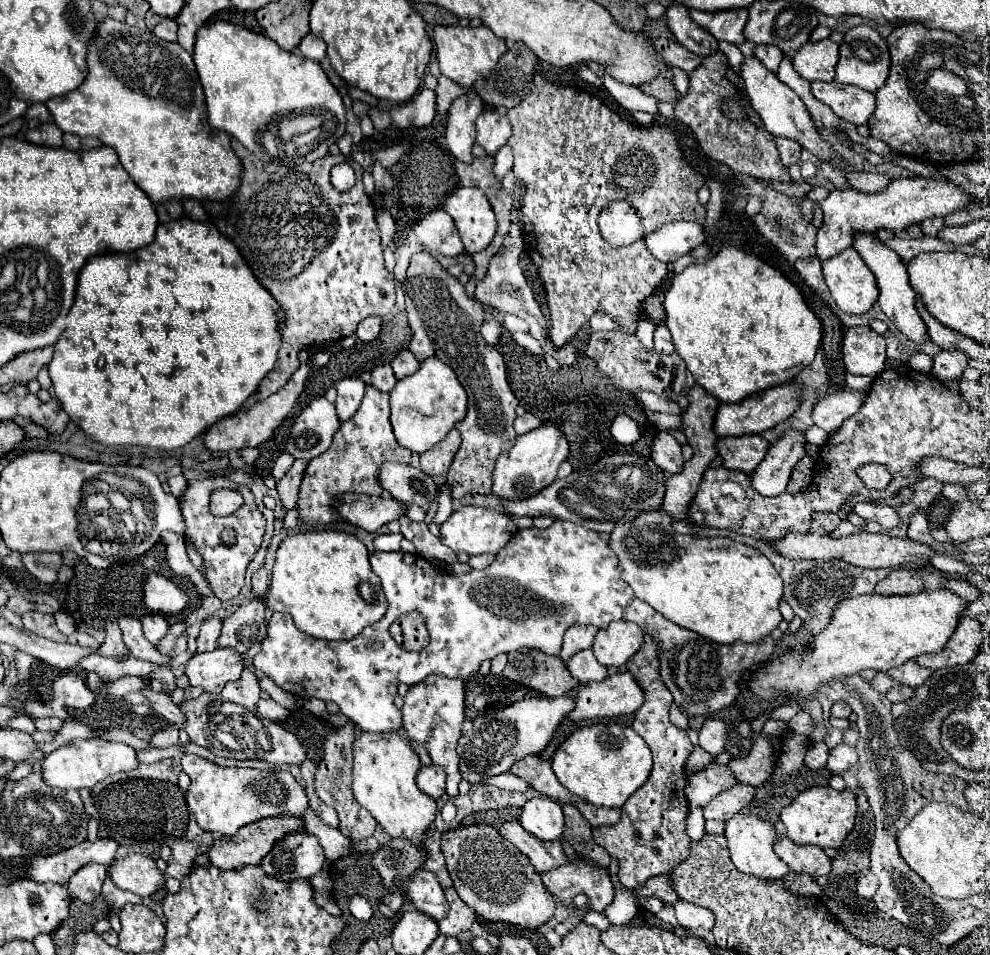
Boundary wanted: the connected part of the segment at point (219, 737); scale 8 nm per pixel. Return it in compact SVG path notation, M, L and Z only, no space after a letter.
M251 663L243 669L241 679L225 685L225 689L219 695L203 693L197 699L179 703L179 709L185 715L185 725L181 729L189 735L193 743L213 751L219 757L263 759L277 765L301 765L307 755L299 739L293 733L285 731L281 725L257 717L255 703L259 695L259 677Z

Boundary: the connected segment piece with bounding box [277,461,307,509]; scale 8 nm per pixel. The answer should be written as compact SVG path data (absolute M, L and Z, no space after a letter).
M295 461L289 473L281 481L277 481L277 491L281 495L285 509L293 509L297 505L297 491L299 491L299 483L305 473L305 467L307 467L307 461Z

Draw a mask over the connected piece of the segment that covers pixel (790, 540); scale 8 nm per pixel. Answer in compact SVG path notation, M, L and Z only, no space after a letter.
M859 531L841 539L833 539L829 535L817 535L817 533L789 533L789 537L775 543L769 541L769 543L779 553L791 559L845 559L859 567L893 567L905 563L919 563L919 561L927 561L935 551L933 547L923 545L919 541L911 541L907 537L897 539L885 533L867 533L867 531Z

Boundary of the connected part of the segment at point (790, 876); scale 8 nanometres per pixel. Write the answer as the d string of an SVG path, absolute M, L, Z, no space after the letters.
M791 871L785 877L785 885L795 895L803 895L803 897L809 897L809 895L819 897L821 895L821 887L815 883L815 877L811 877L811 875L801 875L801 873Z

